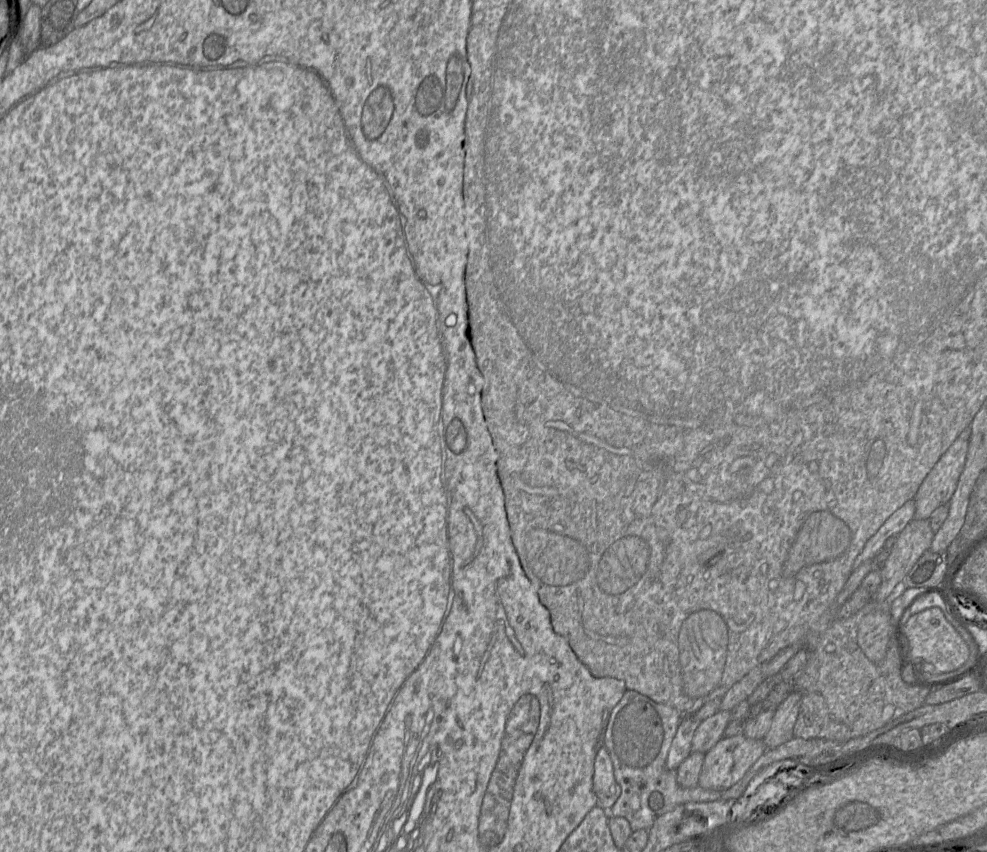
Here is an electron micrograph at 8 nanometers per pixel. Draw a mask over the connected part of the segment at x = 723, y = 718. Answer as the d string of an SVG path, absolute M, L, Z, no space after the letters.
M719 710L712 716L702 720L697 727L692 743L691 752L708 752L721 738L731 720L731 711Z

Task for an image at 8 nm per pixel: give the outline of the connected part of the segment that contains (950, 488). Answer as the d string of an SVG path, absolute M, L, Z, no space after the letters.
M969 430L963 431L920 484L915 496L914 519L928 519L931 513L952 497L964 468Z

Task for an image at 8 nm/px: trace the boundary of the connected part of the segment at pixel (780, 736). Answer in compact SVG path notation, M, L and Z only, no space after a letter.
M793 689L776 708L771 726L763 741L767 749L775 748L794 737L793 728L801 706L801 694Z

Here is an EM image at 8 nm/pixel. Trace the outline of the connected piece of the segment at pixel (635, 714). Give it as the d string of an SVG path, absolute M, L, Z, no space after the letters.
M626 689L621 700L611 710L603 734L603 746L611 757L614 778L621 790L618 799L608 810L609 818L626 818L632 831L649 830L660 815L674 810L680 804L721 799L719 790L704 789L699 785L692 788L681 787L677 781L677 770L668 770L665 767L668 751L683 716L672 706L655 702L637 691Z

